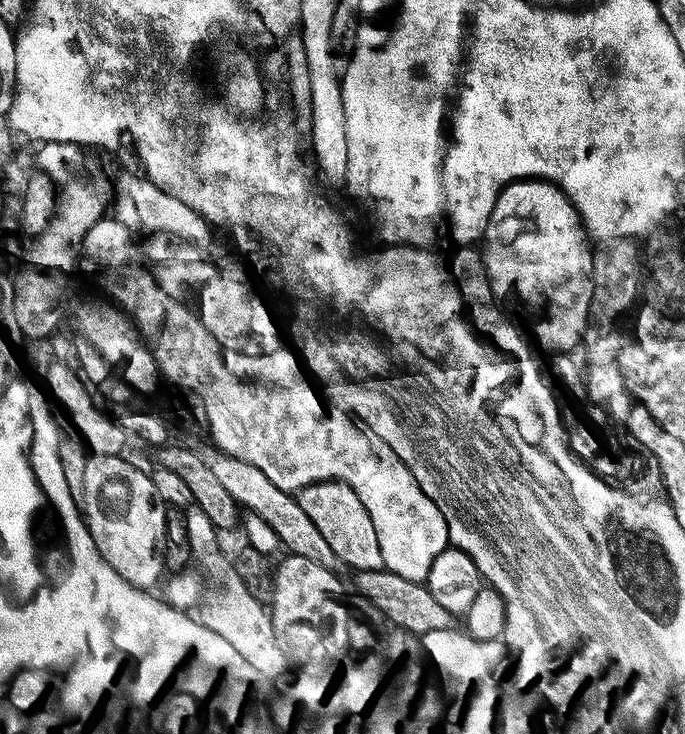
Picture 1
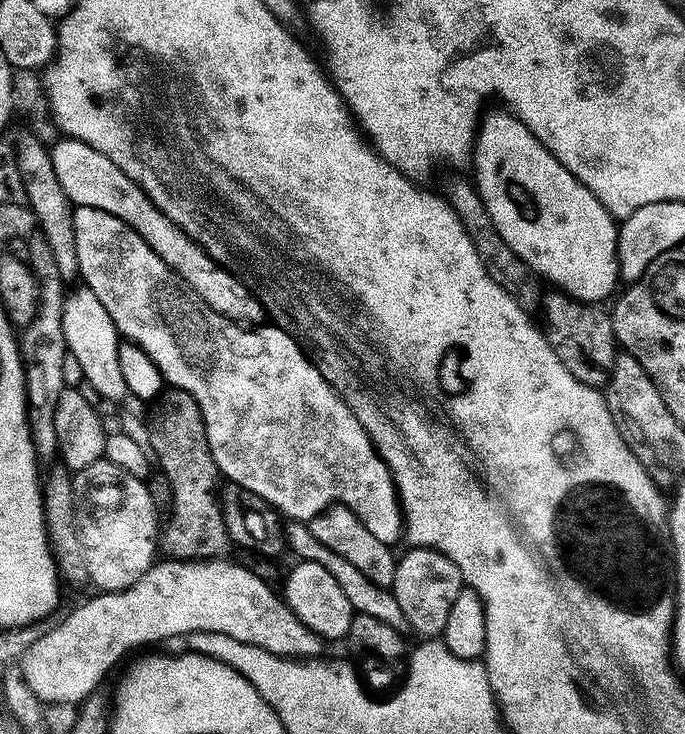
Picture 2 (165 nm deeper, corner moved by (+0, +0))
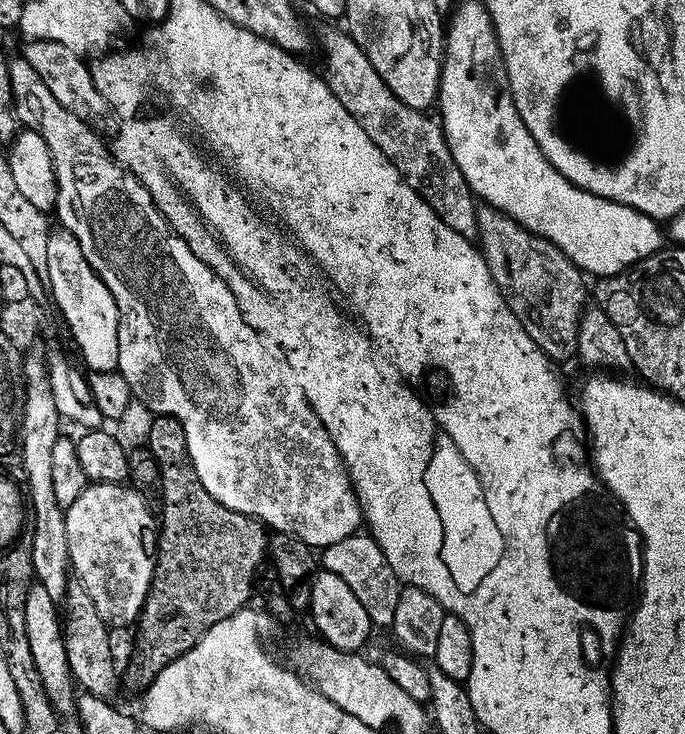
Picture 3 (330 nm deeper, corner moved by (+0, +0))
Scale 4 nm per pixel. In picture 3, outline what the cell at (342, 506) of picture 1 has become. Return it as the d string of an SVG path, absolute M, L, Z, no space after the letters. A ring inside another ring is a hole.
M371 535L347 536L341 542L332 543L321 551L320 564L325 571L341 578L357 595L358 602L365 607L366 614L369 614L375 627L391 627L402 584L392 571L386 556L382 554L381 547Z

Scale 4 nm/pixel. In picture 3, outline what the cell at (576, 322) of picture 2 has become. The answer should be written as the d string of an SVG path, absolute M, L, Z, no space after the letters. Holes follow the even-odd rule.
M477 207L476 236L480 252L502 298L522 323L526 334L550 360L559 363L573 359L578 351L579 322L586 302L585 277L576 263L566 258L558 246L526 230L514 222L514 218L496 208Z

